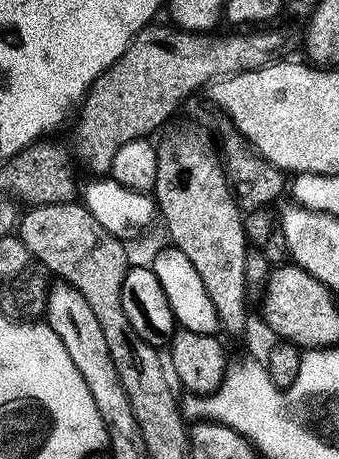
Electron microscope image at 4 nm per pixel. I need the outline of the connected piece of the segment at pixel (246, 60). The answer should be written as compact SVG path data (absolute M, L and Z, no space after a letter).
M150 23L127 43L125 54L113 62L91 83L91 88L83 97L74 117L75 129L71 132L71 144L75 147L75 156L91 171L91 174L107 174L111 171L113 154L125 146L125 142L150 137L151 131L162 129L169 118L176 115L175 107L183 98L197 88L204 89L223 77L237 75L243 71L257 70L284 54L291 54L301 44L301 32L295 28L273 28L265 26L260 30L235 30L232 36L215 36L184 32L174 26Z

